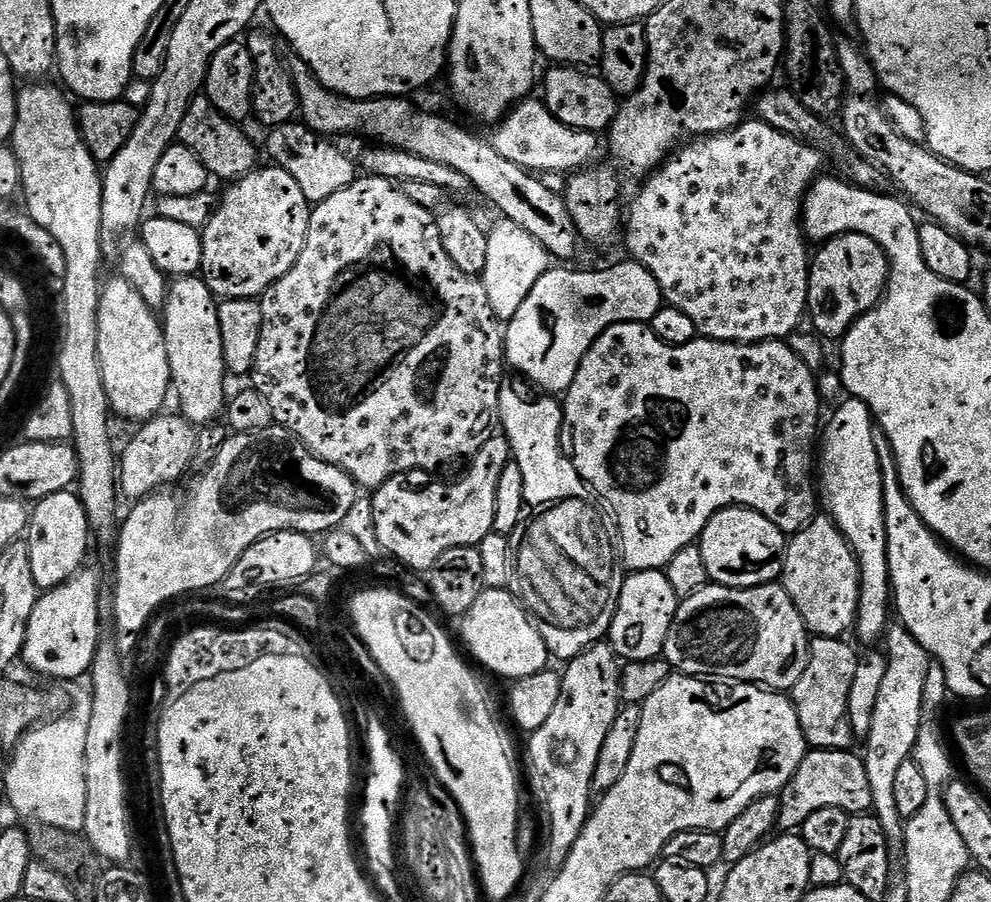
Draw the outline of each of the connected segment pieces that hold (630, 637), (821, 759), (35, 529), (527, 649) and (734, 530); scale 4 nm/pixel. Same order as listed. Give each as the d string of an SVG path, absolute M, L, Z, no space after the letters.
M663 571L634 572L627 578L629 580L625 584L623 581L618 588L618 603L616 606L616 616L612 620L610 643L615 648L617 656L625 661L655 660L664 651L664 643L672 625L672 619L676 616L678 598L670 586L667 575Z
M815 750L805 751L798 770L790 782L779 793L779 827L784 830L798 830L814 810L826 806L838 806L849 814L864 814L871 809L870 778L866 778L866 766L859 755L852 750Z
M75 491L50 494L35 501L28 517L26 543L30 554L30 571L34 573L37 589L56 588L80 571L88 554L88 540L90 541L90 529L86 510Z
M485 588L484 593L482 593L482 595L478 598L478 602L474 602L474 606L470 606L470 610L464 613L462 623L464 623L464 640L468 643L468 648L472 651L473 658L476 659L482 667L489 668L494 675L505 676L505 678L508 679L508 682L515 682L517 680L521 680L522 678L526 678L530 674L538 674L539 672L545 671L545 669L549 667L548 660L550 661L550 653L548 647L546 646L546 642L542 638L542 634L538 629L536 629L533 617L526 611L523 603L521 603L515 595L512 597L510 593L511 591L502 588Z
M733 506L723 508L710 518L698 543L711 583L727 588L756 588L759 584L771 584L783 577L788 541L786 533L778 530L770 518L753 508Z

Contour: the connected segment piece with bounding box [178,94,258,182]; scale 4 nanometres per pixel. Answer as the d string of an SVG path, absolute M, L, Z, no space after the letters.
M201 94L190 102L186 110L186 118L182 118L182 126L178 137L179 143L186 145L206 166L213 177L223 182L238 180L240 177L255 172L258 167L256 148L252 140L243 132L241 125L234 120L228 120Z

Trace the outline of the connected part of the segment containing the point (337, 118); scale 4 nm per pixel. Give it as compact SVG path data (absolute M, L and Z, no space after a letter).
M292 54L286 60L288 73L292 75L294 90L296 91L296 107L298 116L303 123L314 129L319 136L340 138L336 136L348 136L351 132L366 132L374 136L376 141L394 148L403 148L404 151L414 154L418 158L430 158L430 162L439 162L441 166L450 166L450 170L458 170L458 174L466 174L470 178L473 189L481 192L494 207L500 211L499 215L510 222L518 222L526 234L530 234L544 247L549 257L557 256L557 261L572 262L576 251L582 245L582 237L574 226L574 218L570 218L570 210L566 206L563 195L559 191L547 188L539 175L533 174L527 168L510 162L510 158L502 158L498 150L494 150L491 139L475 136L464 128L459 128L452 120L444 116L435 116L432 112L423 112L411 104L411 99L403 96L378 96L375 100L355 100L349 96L340 96L337 92L331 92L329 88L317 76L313 76L306 62L302 58Z

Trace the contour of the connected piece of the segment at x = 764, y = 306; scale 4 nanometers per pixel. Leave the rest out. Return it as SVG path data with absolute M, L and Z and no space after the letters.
M759 118L745 119L739 126L729 132L719 132L713 136L693 139L676 151L643 181L640 193L632 200L632 205L626 208L626 231L624 240L628 243L627 255L642 263L660 287L660 293L671 307L687 314L701 337L709 340L725 340L735 344L761 344L763 340L779 340L788 338L801 327L800 319L805 319L808 311L808 274L810 271L809 241L806 239L802 213L804 197L807 196L812 183L821 175L825 157L820 149L809 143L804 143L797 137L787 136L765 124Z

